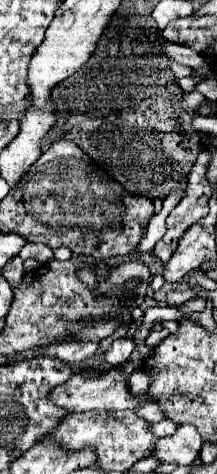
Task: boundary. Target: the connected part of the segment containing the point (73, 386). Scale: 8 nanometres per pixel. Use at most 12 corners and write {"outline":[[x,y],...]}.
{"outline":[[122,365],[52,389],[66,411],[136,409]]}

